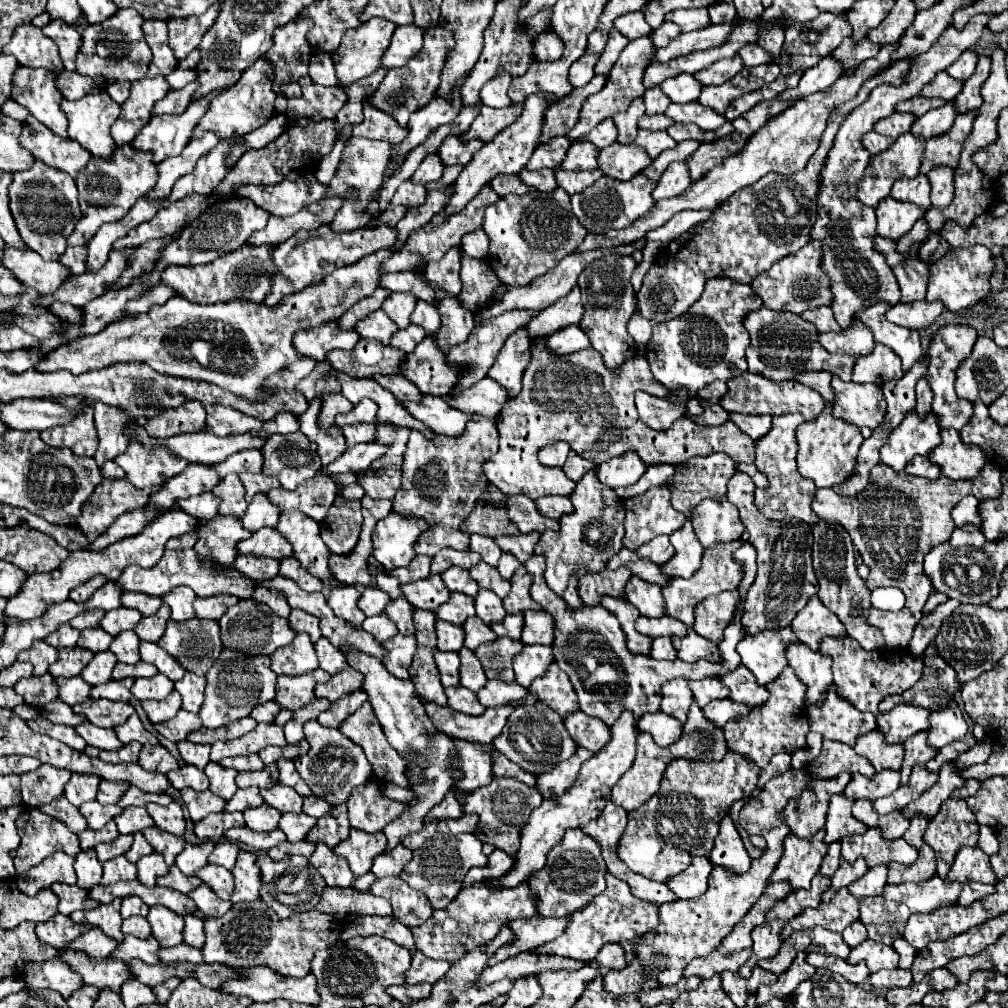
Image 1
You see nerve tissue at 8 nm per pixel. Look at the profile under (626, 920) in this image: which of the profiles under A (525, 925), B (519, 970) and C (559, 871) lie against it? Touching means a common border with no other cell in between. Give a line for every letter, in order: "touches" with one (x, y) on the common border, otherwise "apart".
A: touches (560, 934)
B: touches (569, 957)
C: touches (594, 896)

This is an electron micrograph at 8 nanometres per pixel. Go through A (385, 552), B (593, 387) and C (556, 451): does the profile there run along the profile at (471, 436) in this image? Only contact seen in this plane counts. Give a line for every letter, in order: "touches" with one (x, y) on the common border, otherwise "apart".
A: touches (414, 517)
B: touches (493, 455)
C: apart

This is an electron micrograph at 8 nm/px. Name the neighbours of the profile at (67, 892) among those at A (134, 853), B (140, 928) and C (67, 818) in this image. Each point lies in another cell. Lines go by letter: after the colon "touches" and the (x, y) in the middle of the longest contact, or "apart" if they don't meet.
A: apart
B: apart
C: apart

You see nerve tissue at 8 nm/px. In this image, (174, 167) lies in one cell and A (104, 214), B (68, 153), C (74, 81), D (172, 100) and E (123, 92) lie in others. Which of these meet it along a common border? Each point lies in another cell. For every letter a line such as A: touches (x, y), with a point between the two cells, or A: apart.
A: touches (155, 181)
B: apart
C: apart
D: apart
E: apart

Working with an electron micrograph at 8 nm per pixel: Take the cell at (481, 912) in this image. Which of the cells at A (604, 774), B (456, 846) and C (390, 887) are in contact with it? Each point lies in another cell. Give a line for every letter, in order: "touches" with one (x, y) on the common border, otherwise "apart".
A: touches (504, 887)
B: touches (452, 900)
C: touches (425, 921)

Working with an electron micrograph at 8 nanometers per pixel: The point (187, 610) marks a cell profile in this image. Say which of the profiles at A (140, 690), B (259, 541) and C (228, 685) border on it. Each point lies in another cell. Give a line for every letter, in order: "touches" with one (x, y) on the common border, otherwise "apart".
A: apart
B: apart
C: apart

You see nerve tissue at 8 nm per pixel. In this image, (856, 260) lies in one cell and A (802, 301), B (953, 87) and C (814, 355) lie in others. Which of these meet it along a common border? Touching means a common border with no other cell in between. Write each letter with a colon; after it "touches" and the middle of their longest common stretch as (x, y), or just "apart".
A: touches (826, 271)
B: touches (931, 79)
C: apart

